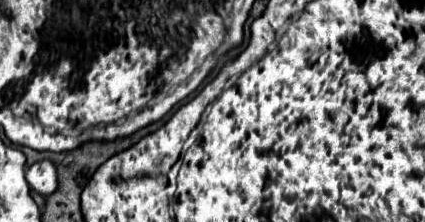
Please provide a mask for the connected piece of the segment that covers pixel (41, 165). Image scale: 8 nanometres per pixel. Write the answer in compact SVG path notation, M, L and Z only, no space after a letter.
M38 160L26 170L28 186L40 196L50 196L58 188L57 170L50 160Z

